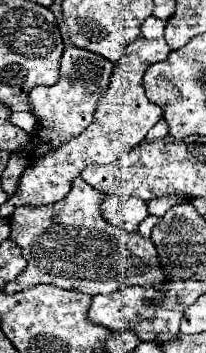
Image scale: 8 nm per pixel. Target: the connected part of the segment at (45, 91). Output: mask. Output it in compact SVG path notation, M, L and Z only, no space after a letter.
M74 45L64 49L62 59L60 59L58 83L54 83L50 87L38 85L28 91L28 107L30 107L30 113L36 117L36 129L30 133L28 143L20 151L26 153L30 163L44 157L48 151L58 149L72 137L80 135L92 123L96 105L108 89L112 69L114 69L114 63L110 63L104 57L94 55L86 49L74 47Z

